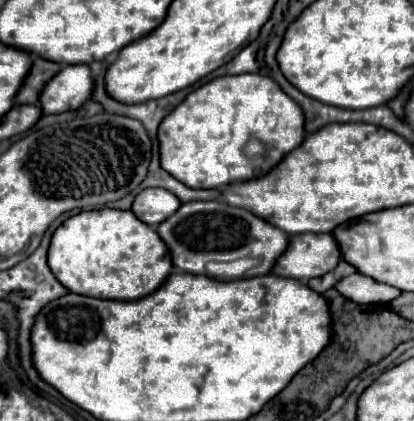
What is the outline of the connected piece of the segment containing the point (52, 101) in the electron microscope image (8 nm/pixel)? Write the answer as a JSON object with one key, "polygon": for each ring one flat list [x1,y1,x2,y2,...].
{"polygon":[[86,64,80,66,64,66,54,78,50,78,40,92,38,104,42,114,56,114,76,110,84,100,90,98,92,92,92,76]]}

